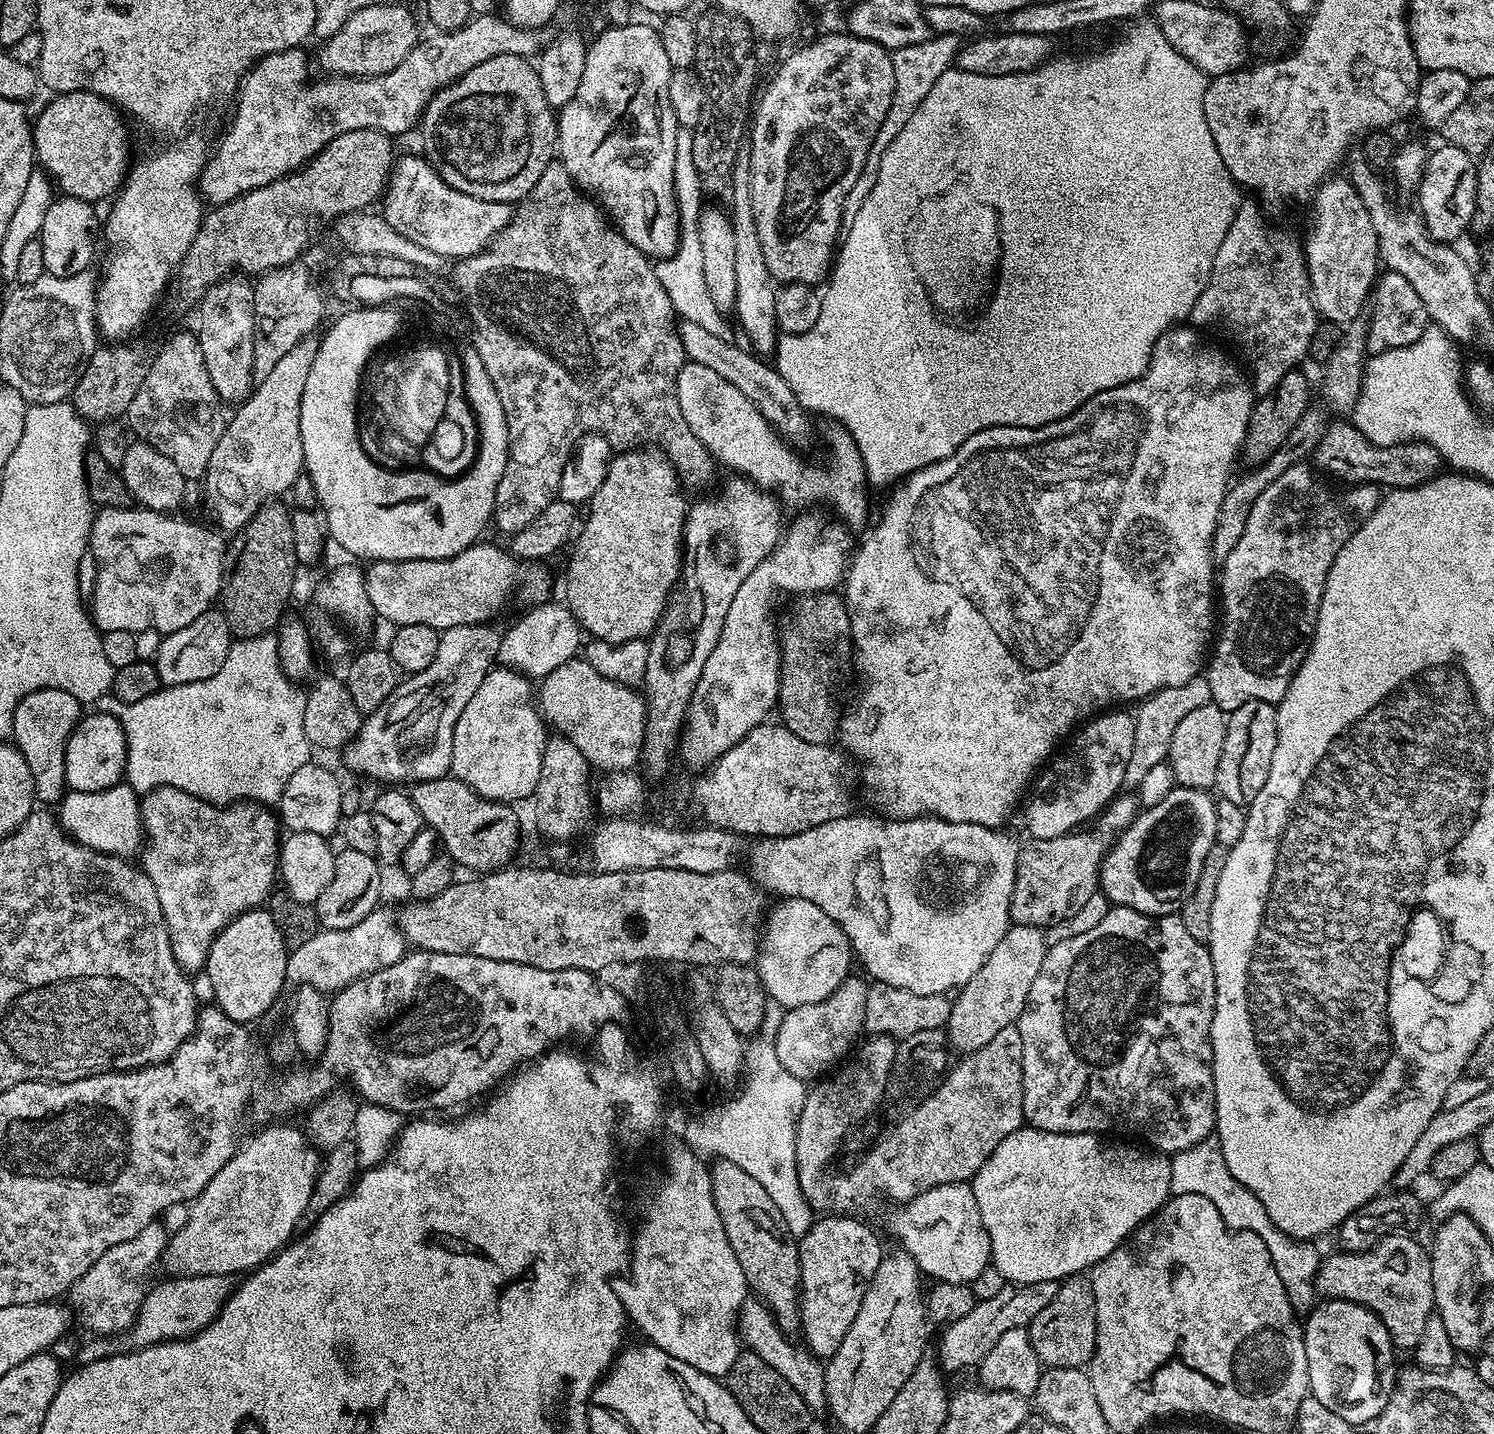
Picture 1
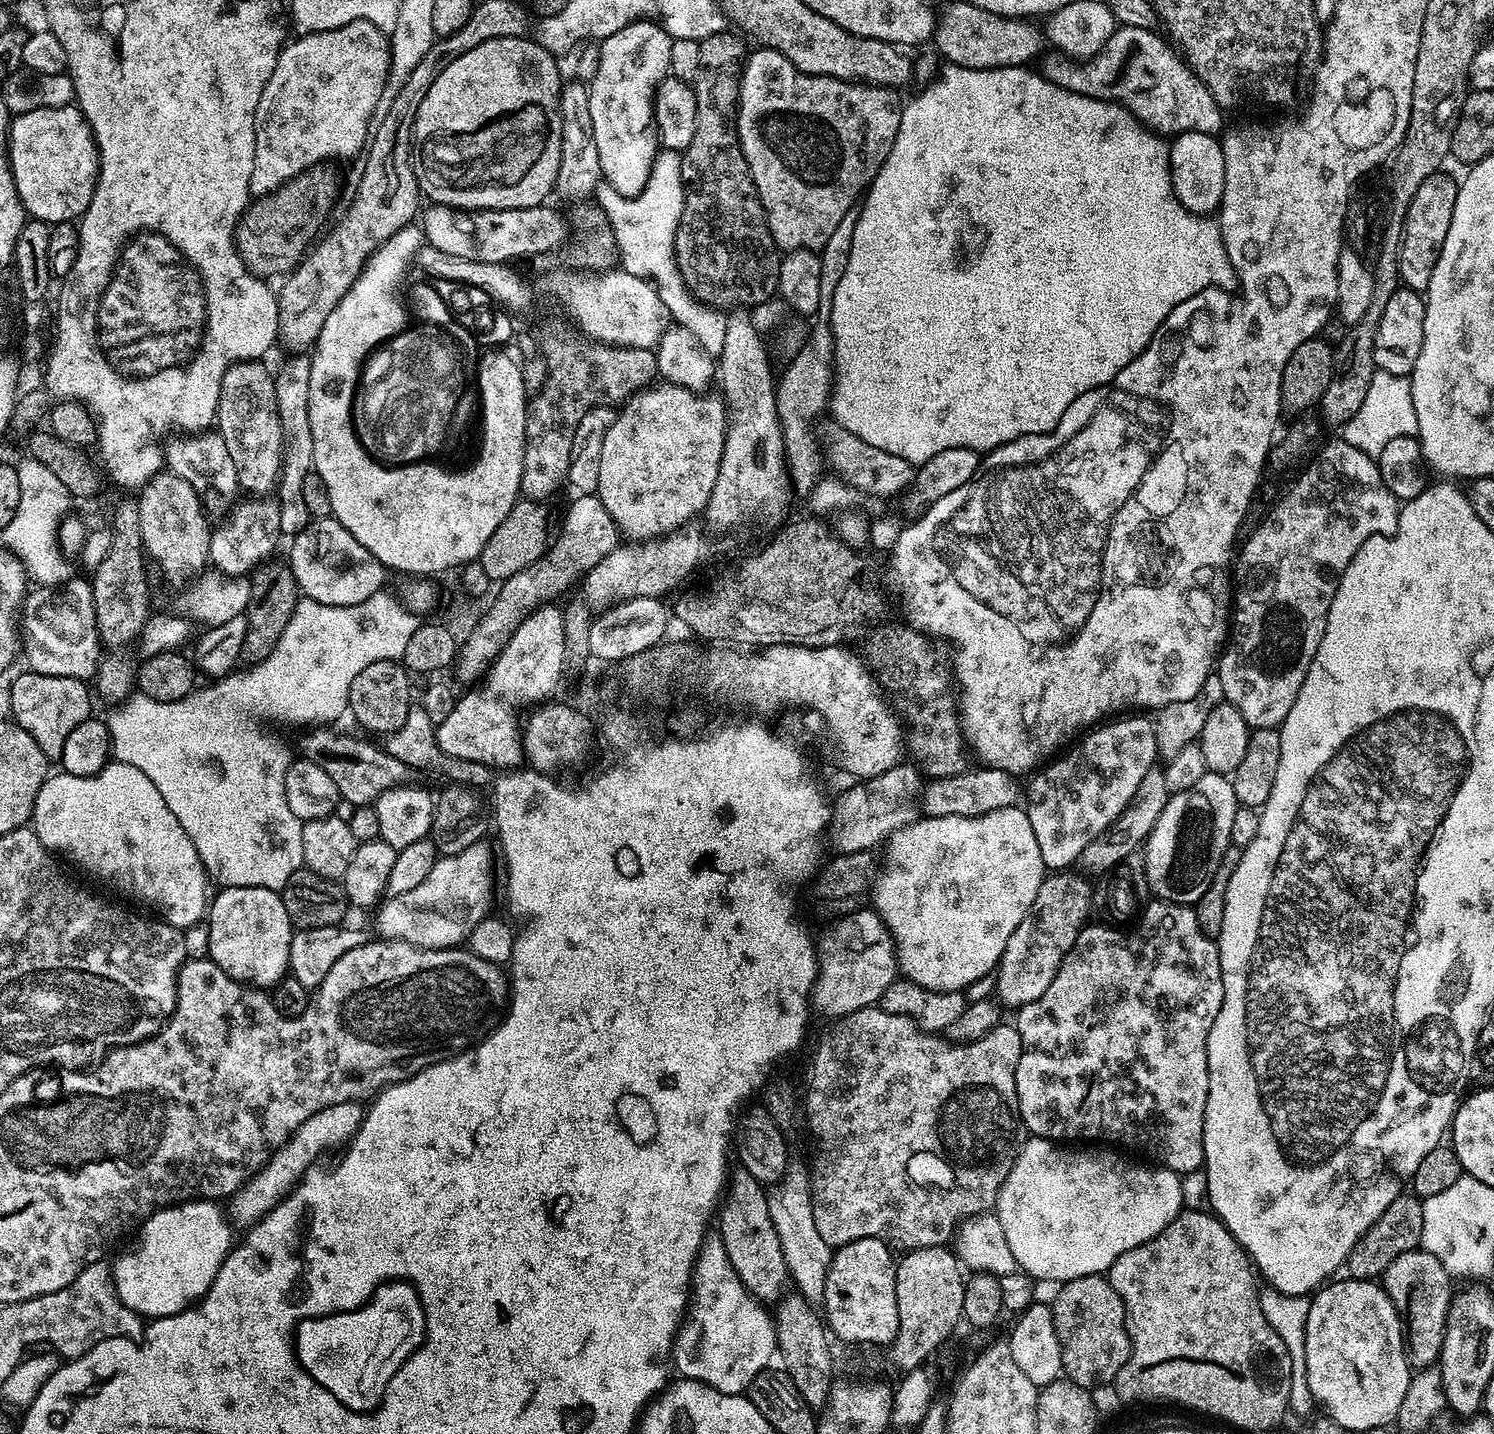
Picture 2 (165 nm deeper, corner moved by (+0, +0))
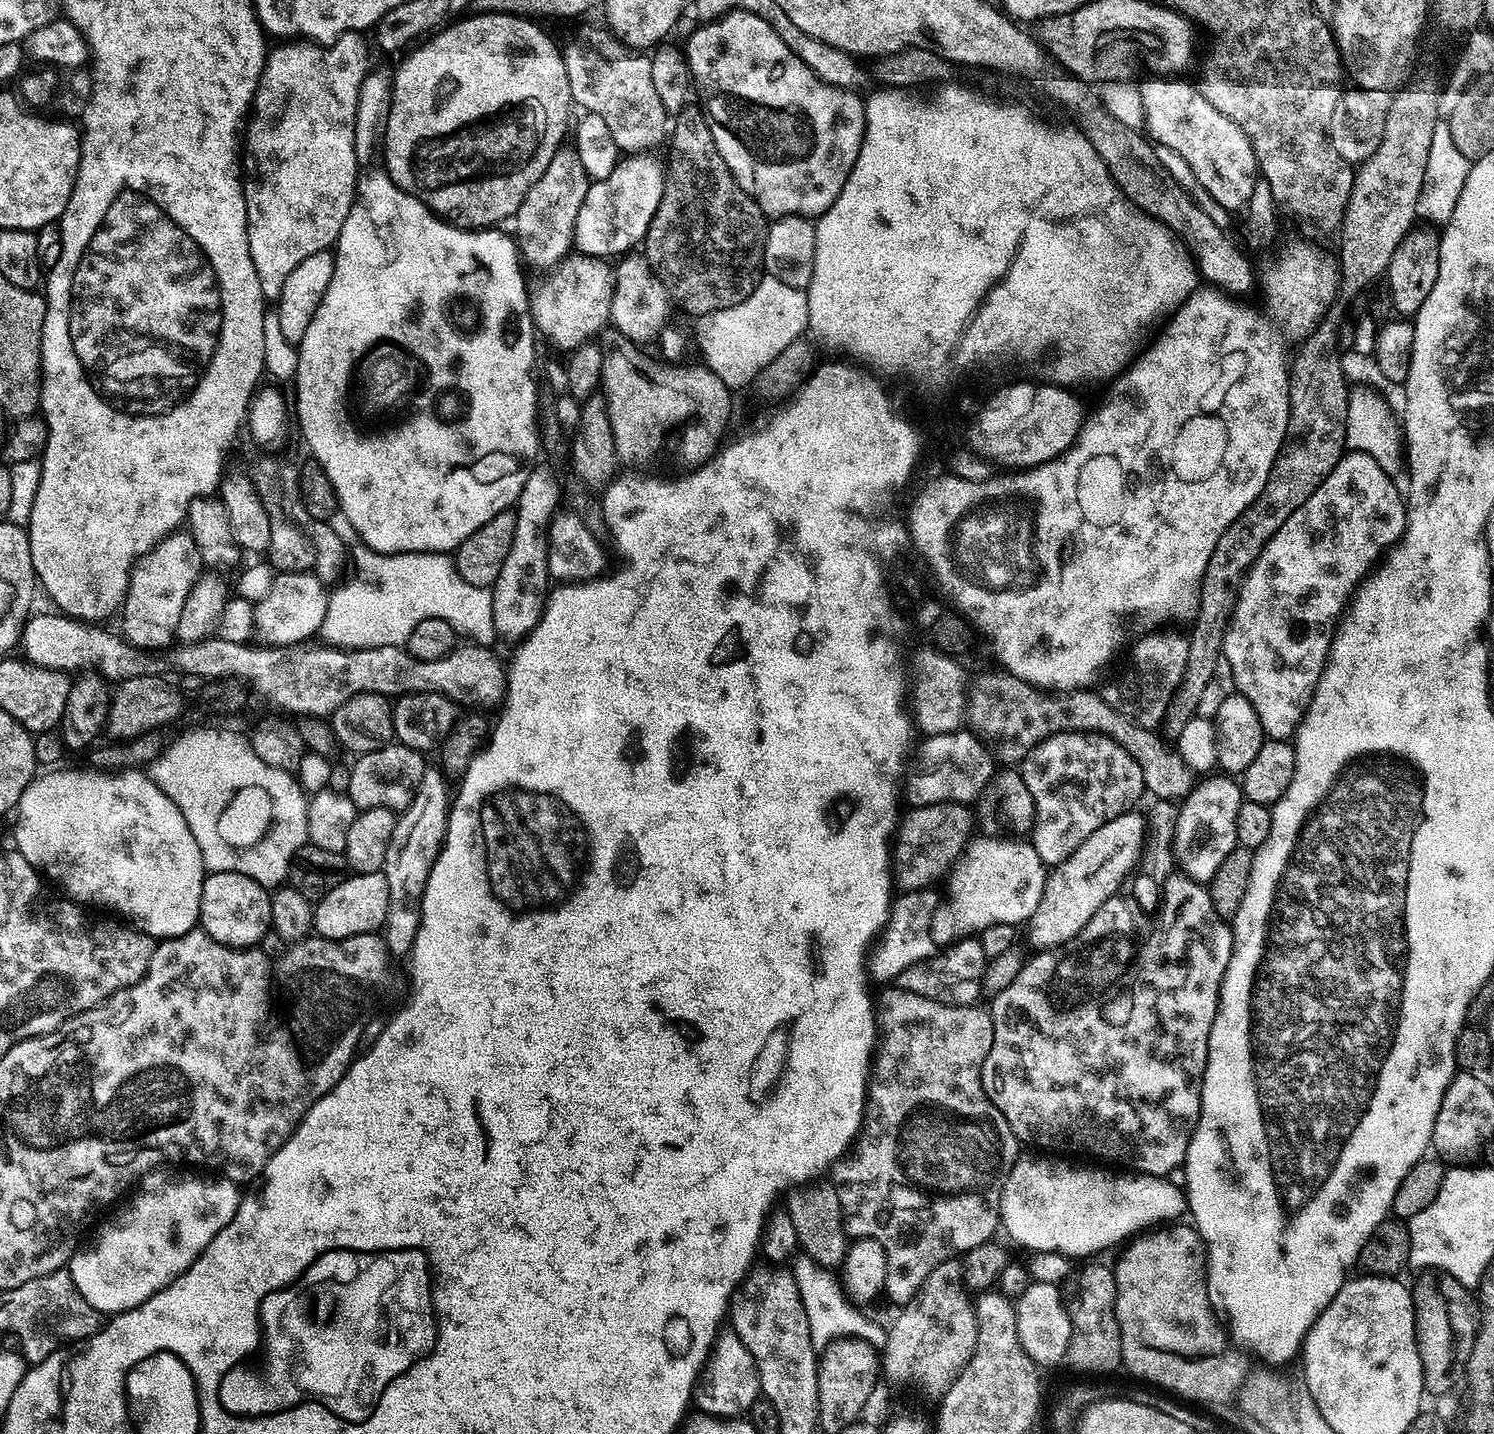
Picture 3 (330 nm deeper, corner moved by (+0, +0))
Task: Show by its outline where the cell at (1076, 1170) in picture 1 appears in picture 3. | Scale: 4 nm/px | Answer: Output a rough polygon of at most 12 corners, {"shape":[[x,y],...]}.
{"shape":[[1021,1155],[1000,1222],[1092,1258],[1179,1221],[1171,1179]]}

